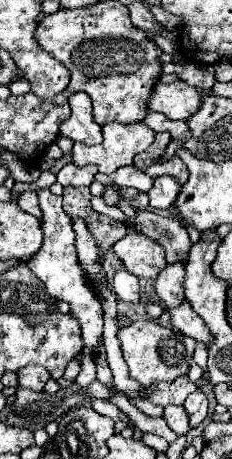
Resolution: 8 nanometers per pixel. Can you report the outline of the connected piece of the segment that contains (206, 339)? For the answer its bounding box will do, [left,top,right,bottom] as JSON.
[168,302,212,348]

